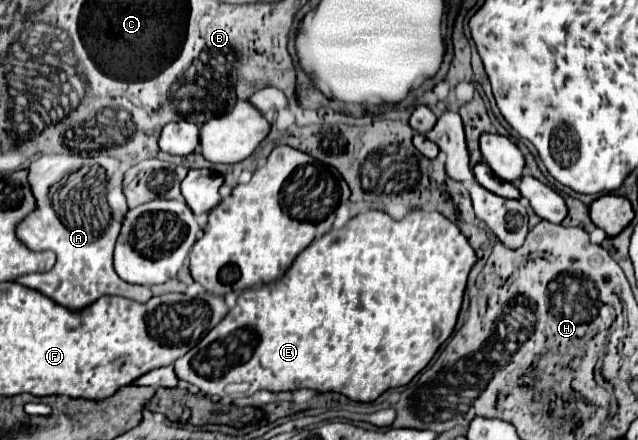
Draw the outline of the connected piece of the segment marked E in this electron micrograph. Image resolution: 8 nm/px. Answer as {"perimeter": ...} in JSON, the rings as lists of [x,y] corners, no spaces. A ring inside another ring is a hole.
{"perimeter":[[[417,209],[417,211],[411,211],[403,221],[393,221],[383,211],[361,213],[361,215],[353,217],[345,227],[331,229],[323,237],[315,239],[305,251],[299,253],[299,257],[293,261],[293,265],[287,269],[287,273],[281,279],[267,283],[267,285],[245,289],[239,295],[237,305],[225,315],[225,319],[215,329],[211,329],[191,351],[187,351],[187,355],[179,357],[173,363],[175,375],[179,381],[195,385],[203,395],[219,397],[219,399],[251,397],[253,393],[257,393],[261,389],[275,391],[275,393],[277,391],[295,391],[295,389],[313,389],[317,393],[341,393],[353,401],[371,403],[387,389],[407,385],[433,359],[433,355],[437,353],[441,343],[453,333],[457,315],[461,309],[461,301],[463,301],[463,291],[467,285],[467,275],[469,275],[475,259],[477,259],[475,251],[471,249],[471,245],[467,243],[465,235],[459,231],[459,227],[455,223],[451,223],[449,219],[445,219],[437,211]],[[239,383],[243,383],[241,393],[231,393],[227,389],[227,387],[235,387]]]}

